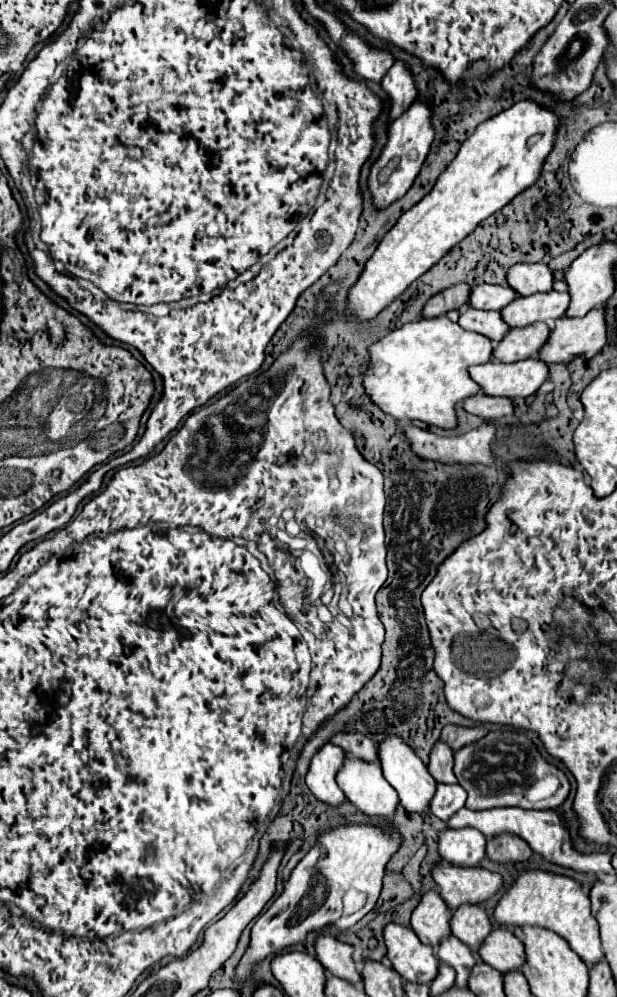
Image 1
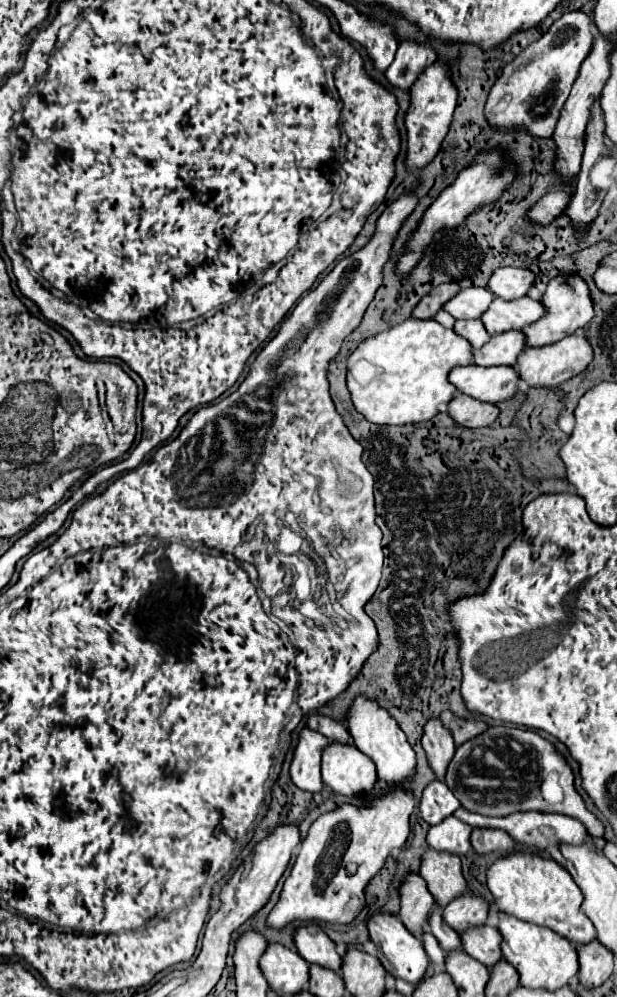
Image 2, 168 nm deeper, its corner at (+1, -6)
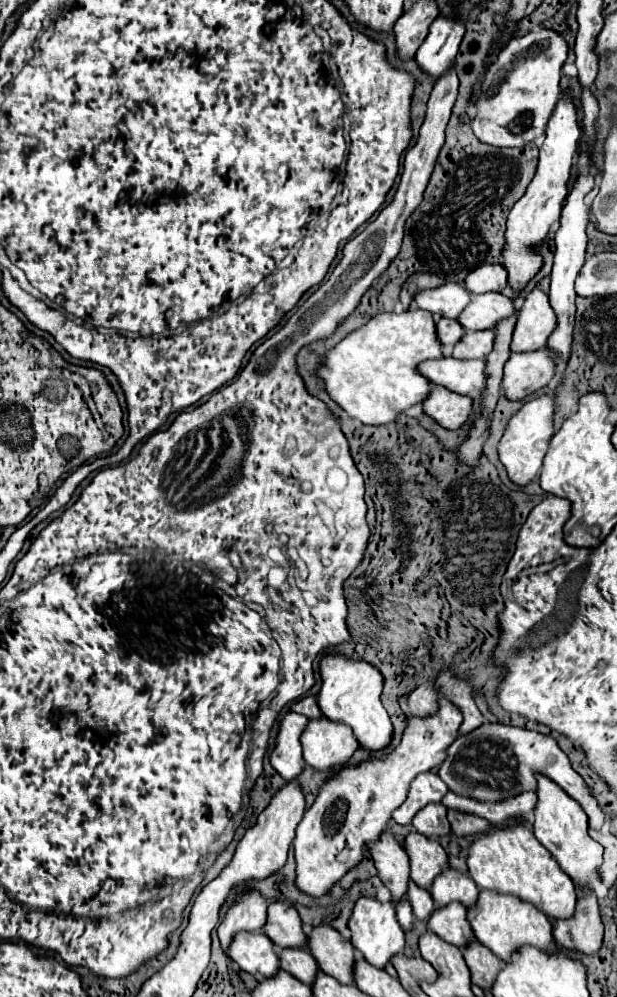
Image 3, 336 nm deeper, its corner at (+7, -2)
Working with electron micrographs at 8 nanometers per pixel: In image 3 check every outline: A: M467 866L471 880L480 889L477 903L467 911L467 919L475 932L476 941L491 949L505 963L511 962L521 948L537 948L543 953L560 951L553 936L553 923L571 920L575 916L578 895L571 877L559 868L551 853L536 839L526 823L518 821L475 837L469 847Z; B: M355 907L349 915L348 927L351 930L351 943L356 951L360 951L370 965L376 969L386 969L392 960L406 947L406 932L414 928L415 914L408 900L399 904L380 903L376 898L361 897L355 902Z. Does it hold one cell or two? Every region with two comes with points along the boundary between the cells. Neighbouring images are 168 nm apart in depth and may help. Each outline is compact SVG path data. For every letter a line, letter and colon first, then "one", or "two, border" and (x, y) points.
A: two, border (480, 890), (487, 889), (525, 900), (536, 907), (552, 923)
B: two, border (394, 904), (396, 919), (406, 931)

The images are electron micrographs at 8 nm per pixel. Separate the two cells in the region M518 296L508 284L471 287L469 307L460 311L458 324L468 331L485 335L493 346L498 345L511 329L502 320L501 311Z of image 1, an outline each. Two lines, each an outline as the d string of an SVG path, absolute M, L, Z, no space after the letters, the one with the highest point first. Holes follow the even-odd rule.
M483 284L471 287L470 304L478 310L502 311L506 305L514 302L518 294L508 284Z
M469 306L460 313L458 324L468 331L485 335L493 346L498 345L511 329L506 321L502 320L501 311L478 310Z

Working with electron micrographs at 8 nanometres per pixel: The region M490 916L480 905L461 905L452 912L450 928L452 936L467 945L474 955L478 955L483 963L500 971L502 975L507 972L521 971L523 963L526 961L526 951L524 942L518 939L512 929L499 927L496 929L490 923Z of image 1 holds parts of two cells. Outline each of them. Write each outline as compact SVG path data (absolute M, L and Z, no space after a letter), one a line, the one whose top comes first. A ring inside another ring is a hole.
M461 905L452 912L450 928L452 936L467 945L474 955L478 955L486 936L493 931L490 916L480 905Z
M494 928L478 950L478 957L483 963L500 971L502 975L521 971L526 961L524 942L516 937L512 929Z

